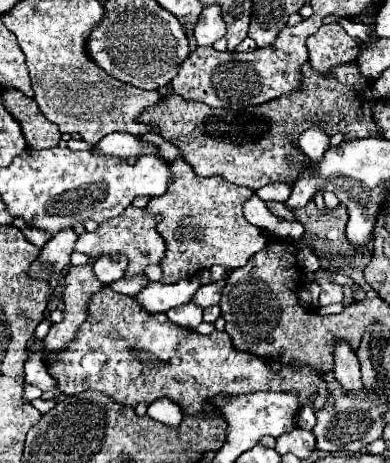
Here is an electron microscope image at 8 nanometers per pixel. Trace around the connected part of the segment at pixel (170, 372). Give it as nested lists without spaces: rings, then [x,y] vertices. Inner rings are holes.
[[[107,286],[101,288],[101,292],[95,294],[95,298],[89,302],[87,322],[83,322],[69,350],[61,352],[57,362],[47,366],[47,372],[59,380],[59,388],[67,396],[81,394],[85,390],[95,390],[107,394],[113,402],[119,402],[129,408],[135,408],[139,402],[145,402],[149,406],[159,398],[173,398],[181,406],[183,416],[203,416],[203,414],[221,416],[221,412],[215,410],[215,406],[211,404],[213,398],[217,396],[239,396],[251,392],[293,392],[299,396],[299,404],[303,408],[315,394],[313,412],[319,412],[329,398],[327,382],[323,378],[325,374],[319,372],[317,368],[283,364],[279,366],[279,372],[275,372],[265,356],[237,350],[227,332],[215,330],[209,336],[201,336],[195,330],[173,324],[167,318],[167,314],[147,314],[145,310],[139,310],[139,306],[135,306],[135,300],[131,296],[117,294]]]

